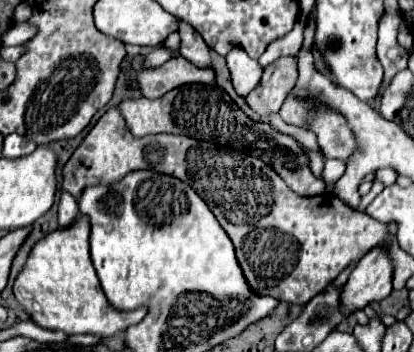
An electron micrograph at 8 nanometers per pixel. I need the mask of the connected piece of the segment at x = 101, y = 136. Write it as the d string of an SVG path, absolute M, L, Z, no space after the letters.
M109 107L103 113L103 117L93 125L93 129L63 165L61 187L73 197L81 197L83 189L89 185L113 185L119 183L127 173L139 169L155 169L191 185L195 193L207 203L211 213L217 217L219 225L231 237L239 263L243 265L247 283L261 295L271 295L275 299L295 305L305 305L313 295L323 291L323 287L333 281L351 261L357 261L377 243L387 239L385 223L375 221L367 213L351 209L333 193L321 193L315 197L301 197L293 193L269 165L255 157L247 157L247 153L243 151L235 151L209 141L199 143L185 135L147 135L135 139L115 107Z

